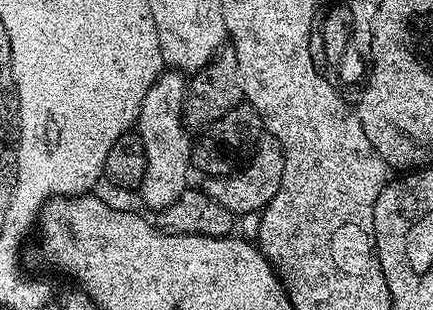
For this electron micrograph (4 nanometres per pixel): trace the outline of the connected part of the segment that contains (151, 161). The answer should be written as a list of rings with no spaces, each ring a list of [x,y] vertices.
[[[174,69],[164,70],[162,75],[153,81],[145,101],[141,105],[137,134],[145,145],[145,177],[137,189],[137,195],[152,213],[158,213],[173,205],[183,191],[188,190],[187,178],[193,175],[191,166],[192,136],[183,121],[183,102],[187,99],[187,84],[184,72]]]

